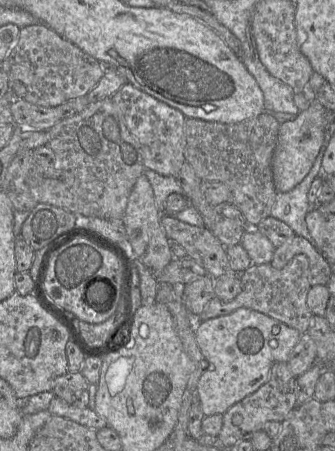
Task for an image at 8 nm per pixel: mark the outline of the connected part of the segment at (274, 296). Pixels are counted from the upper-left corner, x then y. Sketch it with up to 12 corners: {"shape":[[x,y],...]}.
{"shape":[[309,260],[252,264],[231,301],[212,298],[195,324],[245,307],[304,334],[313,316]]}

